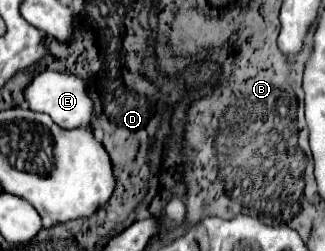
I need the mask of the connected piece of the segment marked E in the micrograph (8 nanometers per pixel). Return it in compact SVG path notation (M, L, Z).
M44 70L28 84L28 88L24 90L24 96L26 96L26 102L28 102L30 110L44 112L44 114L52 116L52 120L58 126L80 128L80 126L90 126L92 124L94 102L92 102L90 94L88 94L88 88L86 88L84 80L80 76Z

